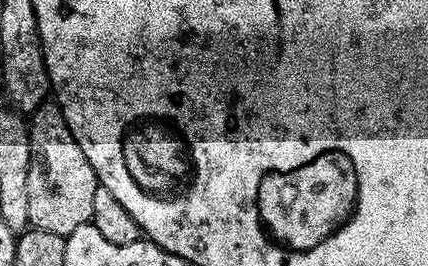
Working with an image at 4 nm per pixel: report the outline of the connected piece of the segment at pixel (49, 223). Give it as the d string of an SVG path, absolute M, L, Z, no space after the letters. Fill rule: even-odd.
M55 100L42 102L30 114L30 175L26 175L26 208L30 211L29 226L68 237L70 231L89 224L94 211L94 191L98 187L90 159L82 155L82 147L74 139Z

